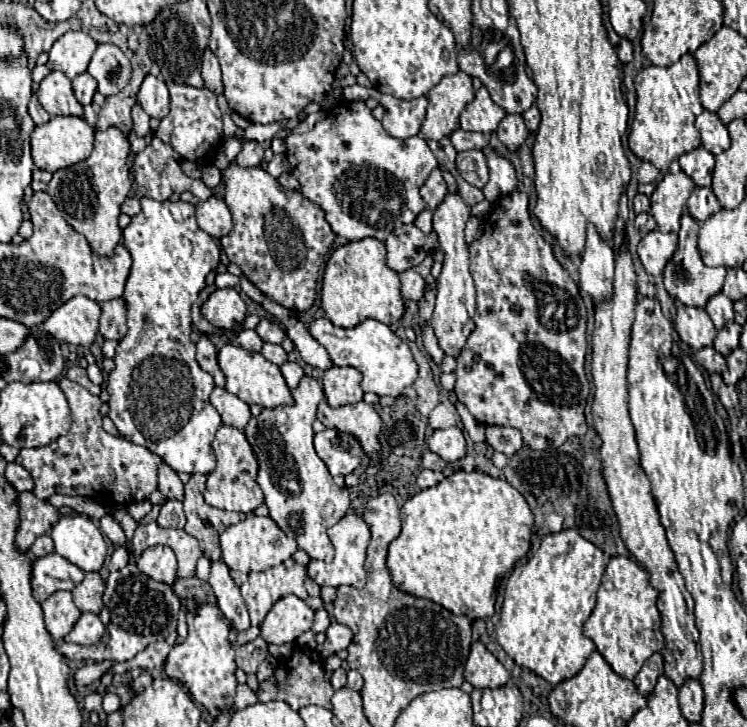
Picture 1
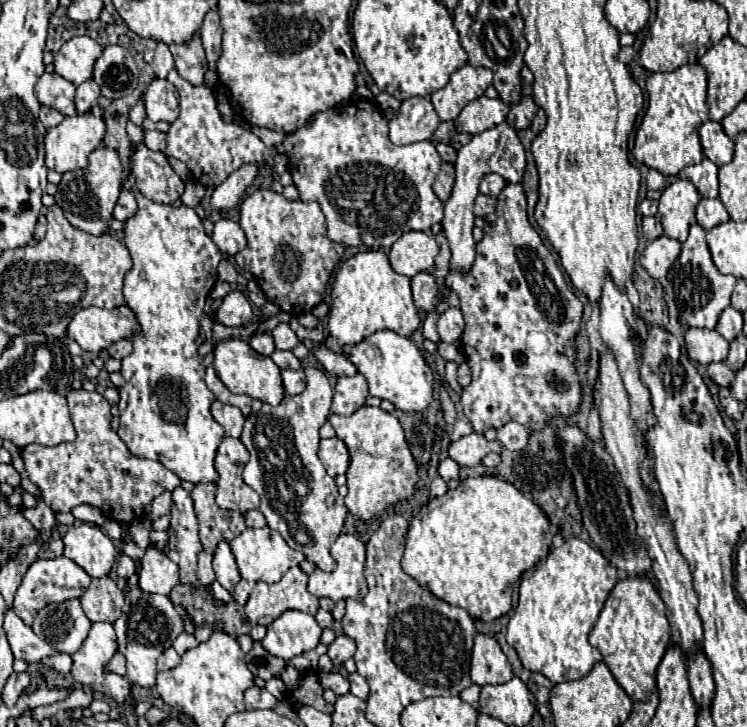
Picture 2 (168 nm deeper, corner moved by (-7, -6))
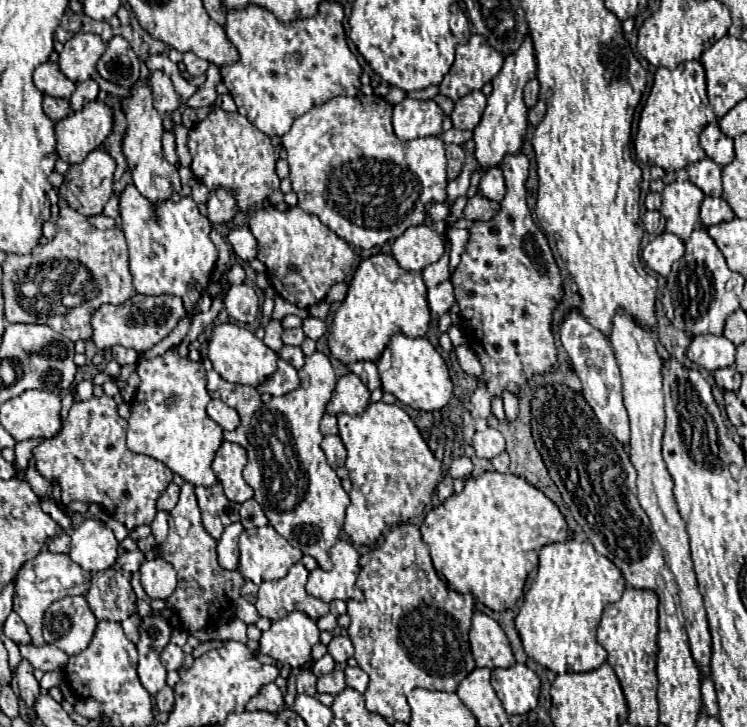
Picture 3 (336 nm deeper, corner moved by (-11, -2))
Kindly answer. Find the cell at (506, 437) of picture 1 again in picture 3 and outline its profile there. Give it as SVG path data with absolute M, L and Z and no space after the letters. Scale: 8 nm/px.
M504 390L504 392L502 392L502 400L504 400L506 418L508 418L508 420L514 420L514 418L518 416L518 398L516 398L512 392Z

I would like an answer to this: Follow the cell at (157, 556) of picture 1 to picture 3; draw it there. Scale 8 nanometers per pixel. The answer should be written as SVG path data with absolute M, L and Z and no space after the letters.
M162 558L146 560L140 570L140 584L150 598L168 598L176 588L176 572Z

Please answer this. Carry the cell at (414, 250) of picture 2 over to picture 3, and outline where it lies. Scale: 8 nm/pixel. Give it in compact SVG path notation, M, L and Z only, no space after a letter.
M426 224L420 226L412 226L408 228L402 236L398 236L392 244L392 256L396 258L396 262L404 268L404 270L424 270L428 264L434 264L440 260L440 256L444 254L444 244L440 240L440 236Z

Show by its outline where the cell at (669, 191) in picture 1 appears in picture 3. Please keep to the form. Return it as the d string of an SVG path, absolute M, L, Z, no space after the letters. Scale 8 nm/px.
M676 180L664 188L660 214L666 218L666 230L684 242L700 226L700 204L704 192L688 180Z

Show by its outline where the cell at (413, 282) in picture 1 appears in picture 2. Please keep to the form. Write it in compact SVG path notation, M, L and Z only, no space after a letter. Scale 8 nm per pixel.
M420 272L420 274L416 274L412 280L412 296L414 296L414 304L420 308L420 310L424 310L424 312L428 312L428 310L432 310L432 306L434 306L434 296L436 296L436 280L432 278L432 274L430 272Z

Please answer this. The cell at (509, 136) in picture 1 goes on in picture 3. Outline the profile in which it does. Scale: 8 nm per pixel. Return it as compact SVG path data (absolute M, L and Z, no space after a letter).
M532 78L532 80L524 86L524 104L526 104L528 108L532 108L532 106L536 104L536 100L538 100L538 90L540 90L540 84L538 84L536 78Z

